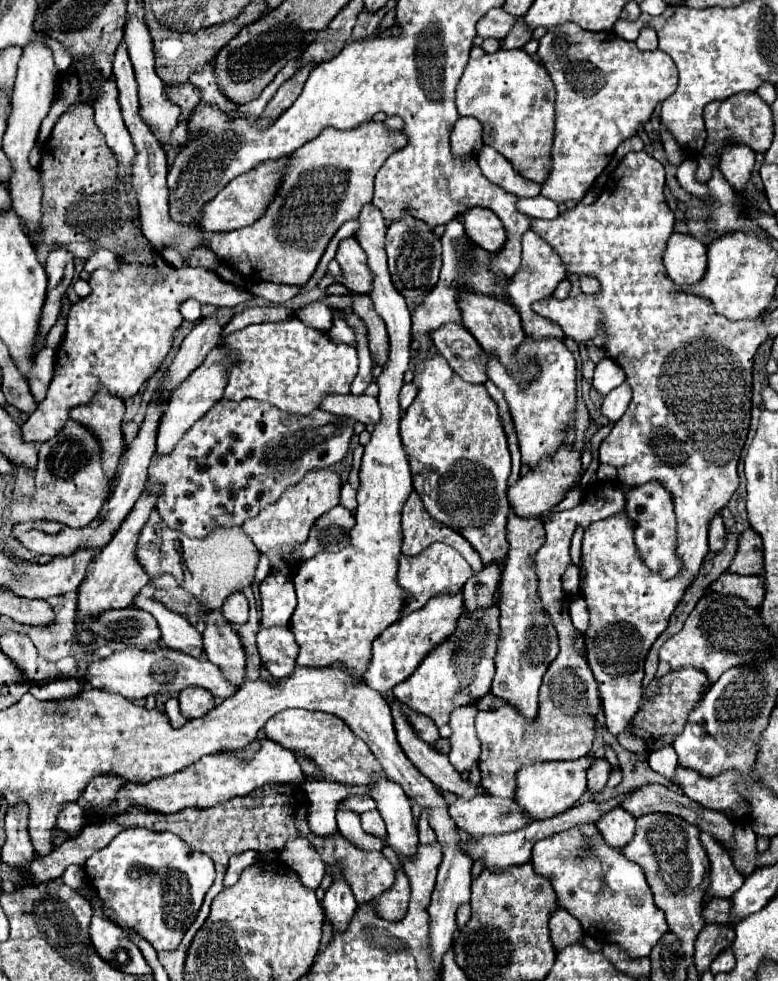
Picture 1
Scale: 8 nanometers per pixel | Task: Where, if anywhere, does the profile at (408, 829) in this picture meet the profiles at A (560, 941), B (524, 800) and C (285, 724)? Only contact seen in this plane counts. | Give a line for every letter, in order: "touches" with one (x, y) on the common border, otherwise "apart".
A: apart
B: apart
C: touches (375, 779)

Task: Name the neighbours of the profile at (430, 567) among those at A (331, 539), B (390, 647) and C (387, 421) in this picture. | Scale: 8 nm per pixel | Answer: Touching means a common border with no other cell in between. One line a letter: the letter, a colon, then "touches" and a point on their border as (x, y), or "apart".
A: apart
B: touches (429, 599)
C: touches (401, 586)

